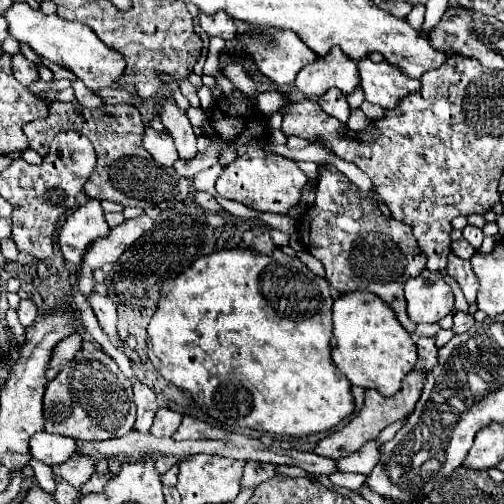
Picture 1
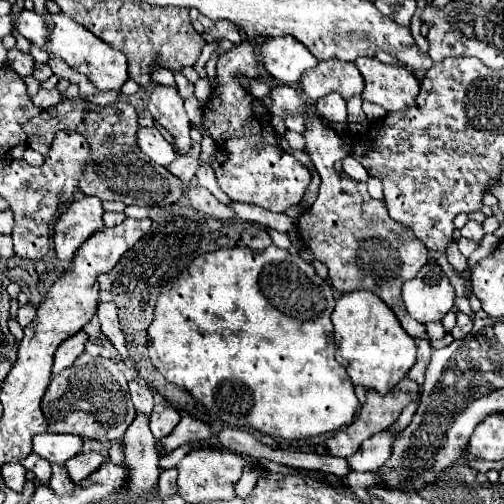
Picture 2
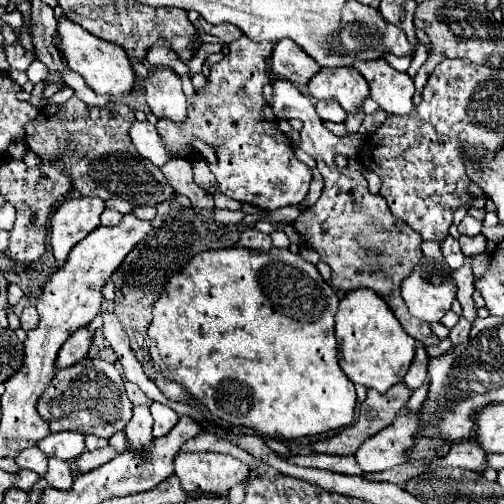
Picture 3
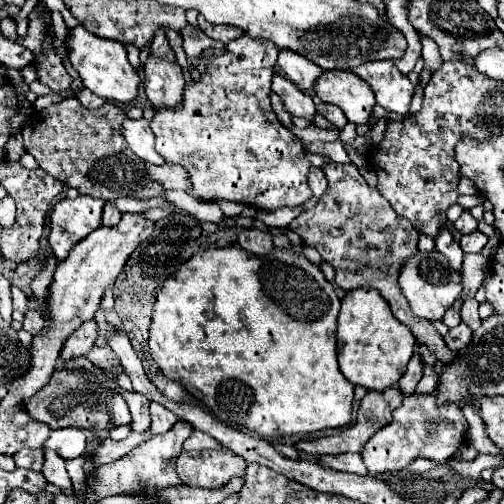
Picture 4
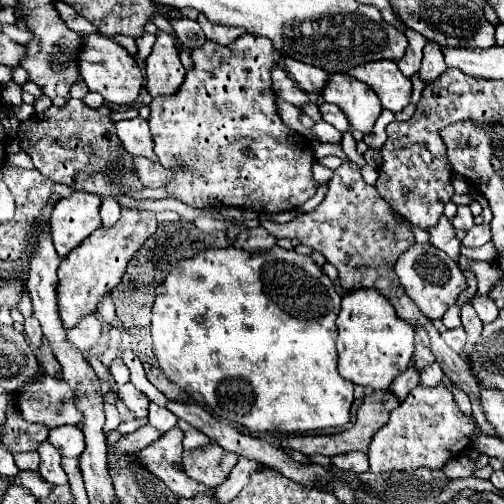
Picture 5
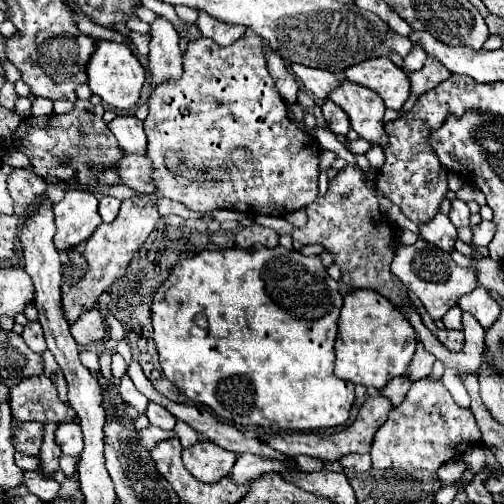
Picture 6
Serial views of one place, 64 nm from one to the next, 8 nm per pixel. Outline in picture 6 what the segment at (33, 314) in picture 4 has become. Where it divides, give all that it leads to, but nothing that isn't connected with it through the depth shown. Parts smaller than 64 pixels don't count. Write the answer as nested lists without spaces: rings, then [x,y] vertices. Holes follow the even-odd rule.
[[[28,322],[24,326],[24,332],[22,332],[26,344],[30,346],[30,350],[34,352],[44,352],[46,350],[46,342],[44,342],[44,334],[42,334],[42,326],[40,322]]]

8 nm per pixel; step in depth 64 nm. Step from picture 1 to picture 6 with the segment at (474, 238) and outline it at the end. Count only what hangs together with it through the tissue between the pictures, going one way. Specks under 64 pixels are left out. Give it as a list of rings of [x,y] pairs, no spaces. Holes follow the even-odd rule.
[[[454,200],[448,218],[450,218],[450,222],[452,222],[456,228],[460,228],[460,226],[470,226],[470,210],[468,210],[466,202]]]

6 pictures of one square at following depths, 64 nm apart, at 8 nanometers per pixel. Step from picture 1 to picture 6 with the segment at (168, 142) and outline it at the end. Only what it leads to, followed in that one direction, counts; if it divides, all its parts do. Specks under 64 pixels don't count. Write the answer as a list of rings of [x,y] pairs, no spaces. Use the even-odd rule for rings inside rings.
[[[118,116],[110,124],[112,134],[118,138],[120,148],[126,154],[144,154],[148,146],[148,138],[144,132],[144,122],[136,116]]]

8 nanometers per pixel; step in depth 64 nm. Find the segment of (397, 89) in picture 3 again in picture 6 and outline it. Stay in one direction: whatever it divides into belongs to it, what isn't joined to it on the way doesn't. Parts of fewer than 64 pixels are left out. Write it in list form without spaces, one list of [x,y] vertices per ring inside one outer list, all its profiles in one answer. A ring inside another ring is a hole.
[[[374,58],[346,68],[346,78],[374,90],[392,110],[400,110],[410,96],[410,78],[390,58]]]

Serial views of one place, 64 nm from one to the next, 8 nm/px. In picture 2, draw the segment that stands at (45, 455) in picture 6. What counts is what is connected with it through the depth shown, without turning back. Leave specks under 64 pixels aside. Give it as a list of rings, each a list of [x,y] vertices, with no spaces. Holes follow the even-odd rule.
[[[52,464],[52,480],[50,480],[50,488],[56,494],[70,494],[74,490],[74,484],[68,480],[68,472],[64,472],[62,464]]]

